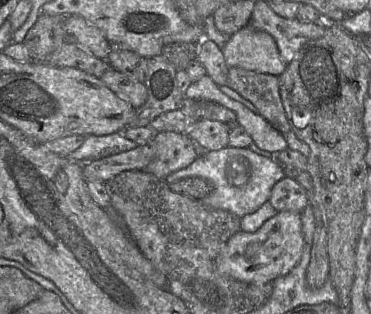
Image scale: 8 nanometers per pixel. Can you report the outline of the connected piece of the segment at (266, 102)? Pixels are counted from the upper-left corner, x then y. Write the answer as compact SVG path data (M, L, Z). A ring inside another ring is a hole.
M231 67L227 86L249 100L280 133L291 131L280 95L279 76Z

